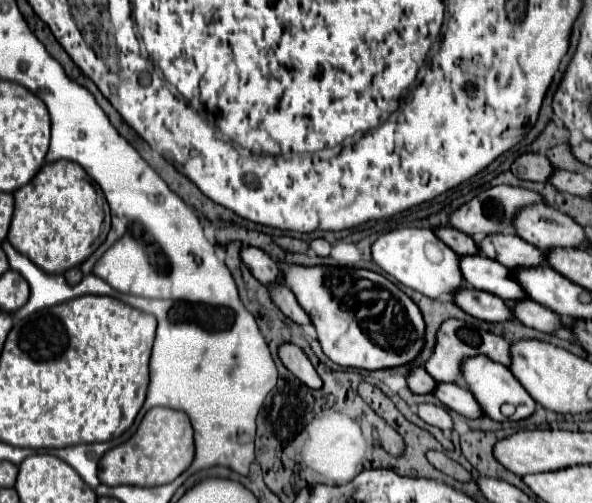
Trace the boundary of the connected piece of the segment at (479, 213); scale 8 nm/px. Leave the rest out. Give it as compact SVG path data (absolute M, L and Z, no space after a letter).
M498 185L498 187L492 187L488 191L482 191L472 201L460 205L450 215L450 225L454 229L470 235L472 239L480 239L480 237L486 237L490 233L514 233L514 229L512 229L514 211L528 205L528 203L536 203L536 201L542 201L542 197L538 193L534 193L534 191L528 191L528 189L522 189L522 187Z

